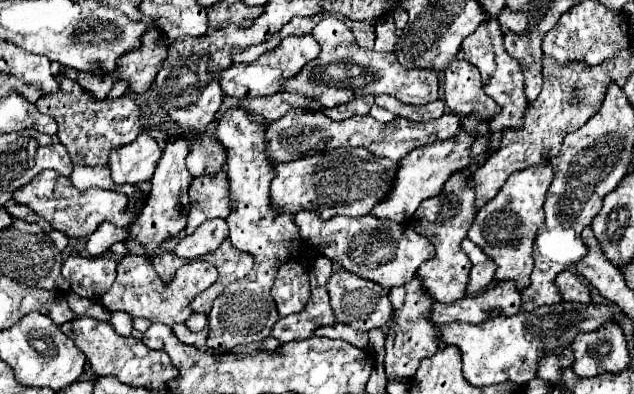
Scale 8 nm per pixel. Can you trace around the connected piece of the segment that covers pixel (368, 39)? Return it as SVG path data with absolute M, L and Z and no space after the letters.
M344 18L344 22L348 24L348 28L352 30L356 42L362 48L366 48L366 50L374 48L374 26L376 26L376 22L352 22L348 18Z

